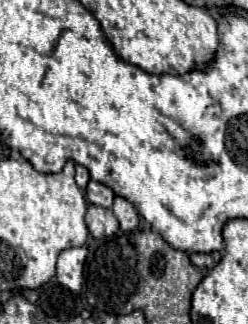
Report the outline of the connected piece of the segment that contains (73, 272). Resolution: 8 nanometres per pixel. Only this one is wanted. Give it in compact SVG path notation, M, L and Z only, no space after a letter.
M72 247L66 249L58 255L58 263L56 263L56 277L58 283L72 291L72 293L80 293L82 287L82 273L84 273L84 259L86 259L86 249L84 247Z

